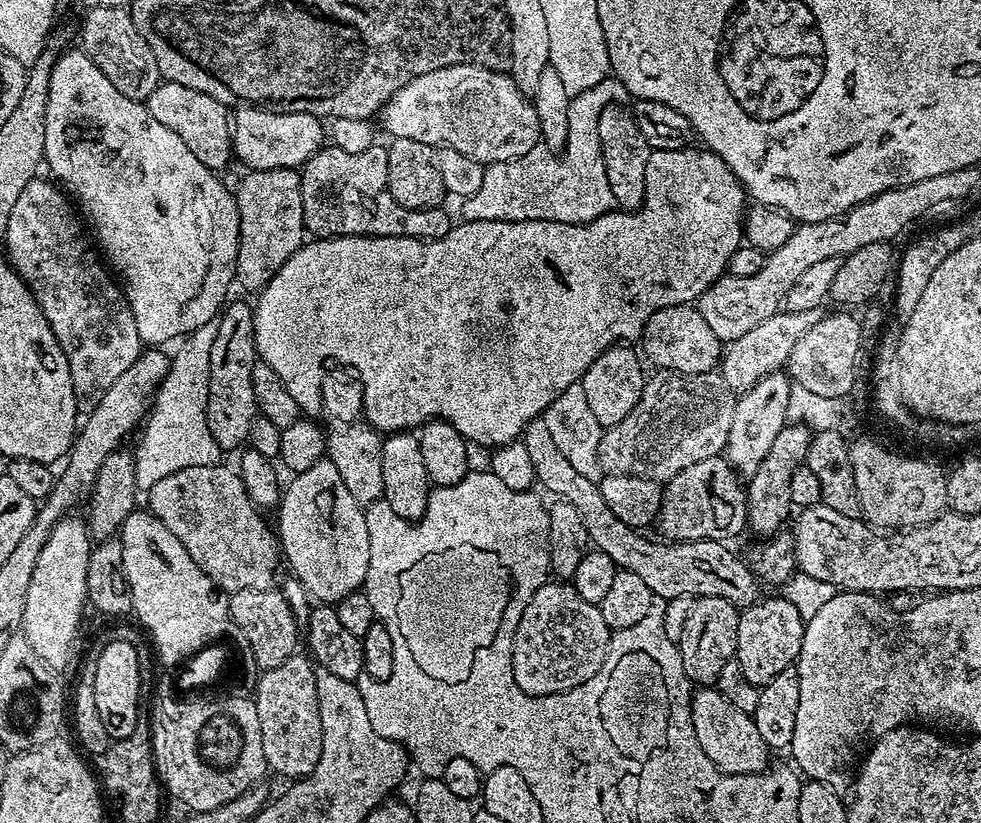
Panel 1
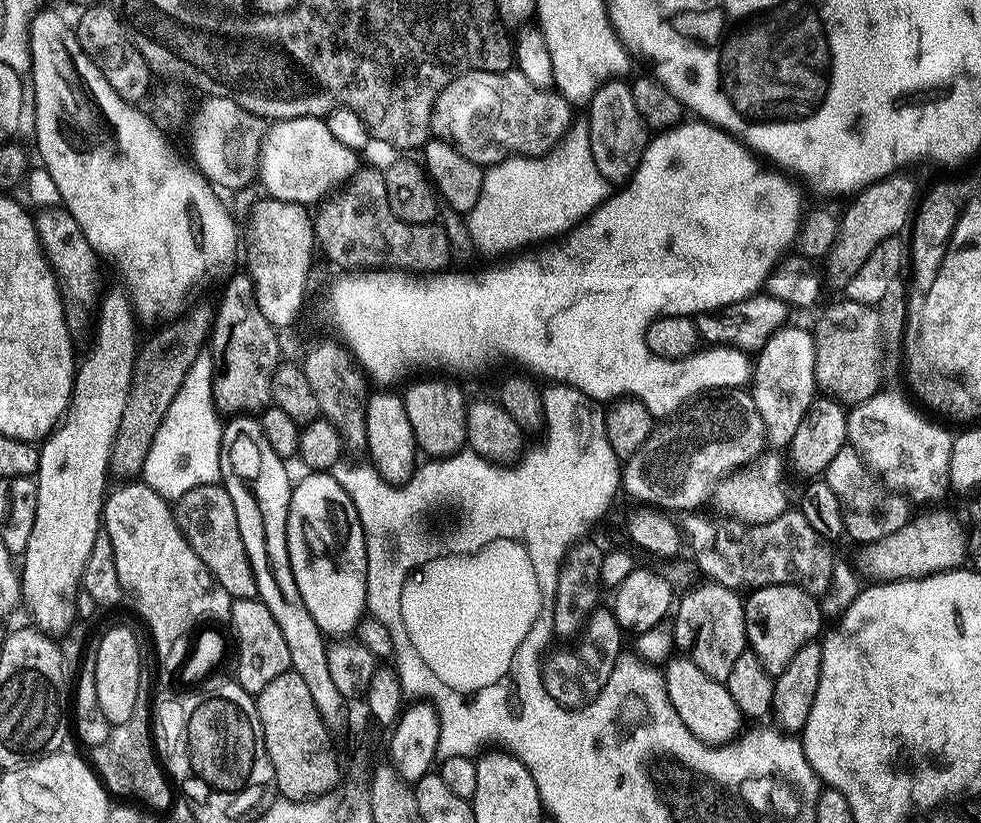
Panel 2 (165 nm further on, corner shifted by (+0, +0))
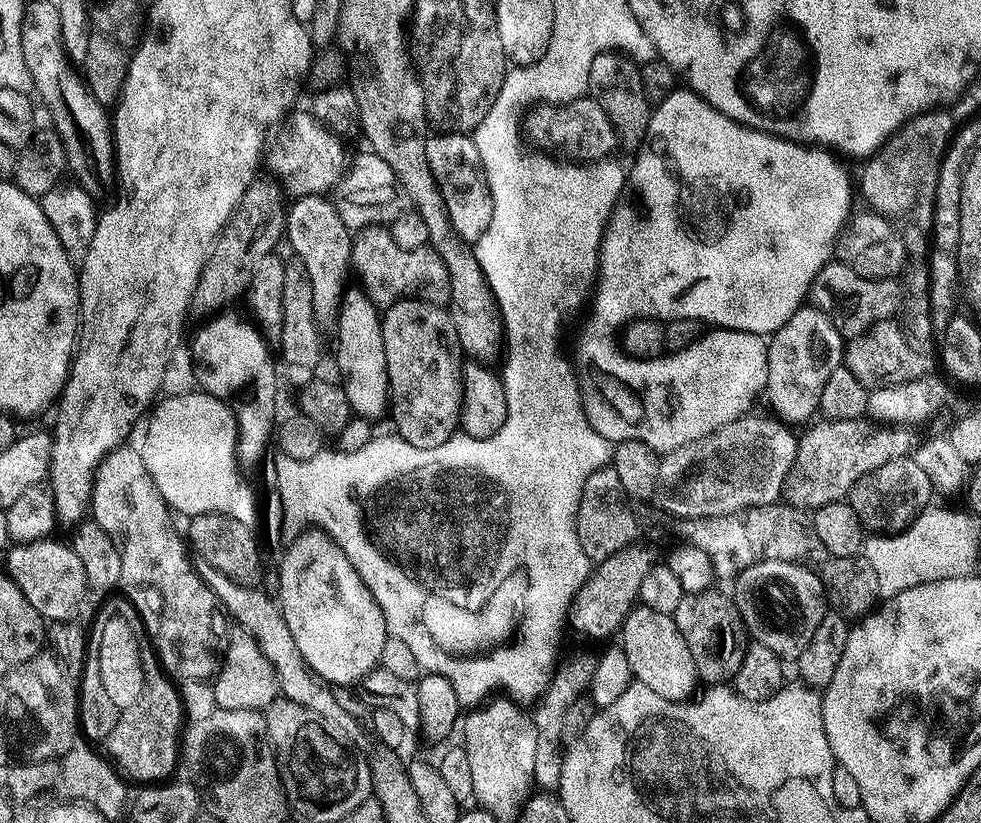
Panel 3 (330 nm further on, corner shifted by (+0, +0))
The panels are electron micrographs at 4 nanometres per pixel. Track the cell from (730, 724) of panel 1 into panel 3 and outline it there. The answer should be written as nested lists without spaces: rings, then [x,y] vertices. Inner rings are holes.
[[[643,606],[633,607],[625,618],[618,633],[626,658],[630,662],[633,677],[642,685],[650,686],[658,698],[666,698],[673,702],[684,702],[698,685],[694,658],[690,654],[690,646],[686,646],[686,638],[678,630],[675,619],[666,614],[658,614]]]

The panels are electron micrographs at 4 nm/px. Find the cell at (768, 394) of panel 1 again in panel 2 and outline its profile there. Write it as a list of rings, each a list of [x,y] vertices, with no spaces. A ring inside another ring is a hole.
[[[783,326],[765,342],[764,347],[755,353],[754,367],[750,377],[750,399],[755,404],[764,423],[764,435],[773,449],[784,450],[791,445],[798,422],[806,414],[818,396],[814,358],[816,338],[804,328]]]

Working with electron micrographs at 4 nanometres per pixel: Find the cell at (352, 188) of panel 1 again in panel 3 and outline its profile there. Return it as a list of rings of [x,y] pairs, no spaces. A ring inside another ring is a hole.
[[[384,226],[362,228],[355,233],[352,241],[352,266],[355,275],[360,275],[359,287],[377,306],[397,304],[399,300],[421,300],[427,304],[444,306],[450,298],[450,274],[446,274],[446,266],[435,250],[430,246],[418,250],[402,250],[402,246],[394,242],[391,231]]]

